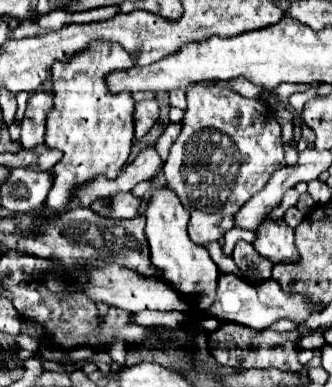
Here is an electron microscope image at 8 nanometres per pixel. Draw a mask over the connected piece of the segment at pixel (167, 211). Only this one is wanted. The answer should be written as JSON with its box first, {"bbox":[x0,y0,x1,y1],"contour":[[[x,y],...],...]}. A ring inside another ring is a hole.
{"bbox":[145,187,219,305],"contour":[[[167,187],[153,191],[149,197],[149,203],[147,203],[145,217],[147,217],[145,235],[147,235],[149,247],[151,247],[151,261],[153,261],[153,265],[163,269],[163,279],[167,283],[175,285],[175,289],[179,289],[179,293],[183,293],[187,297],[201,297],[203,305],[209,305],[211,297],[215,297],[219,269],[213,263],[213,259],[209,257],[207,249],[189,239],[189,235],[187,235],[189,213],[181,205],[175,191],[171,191]]]}

